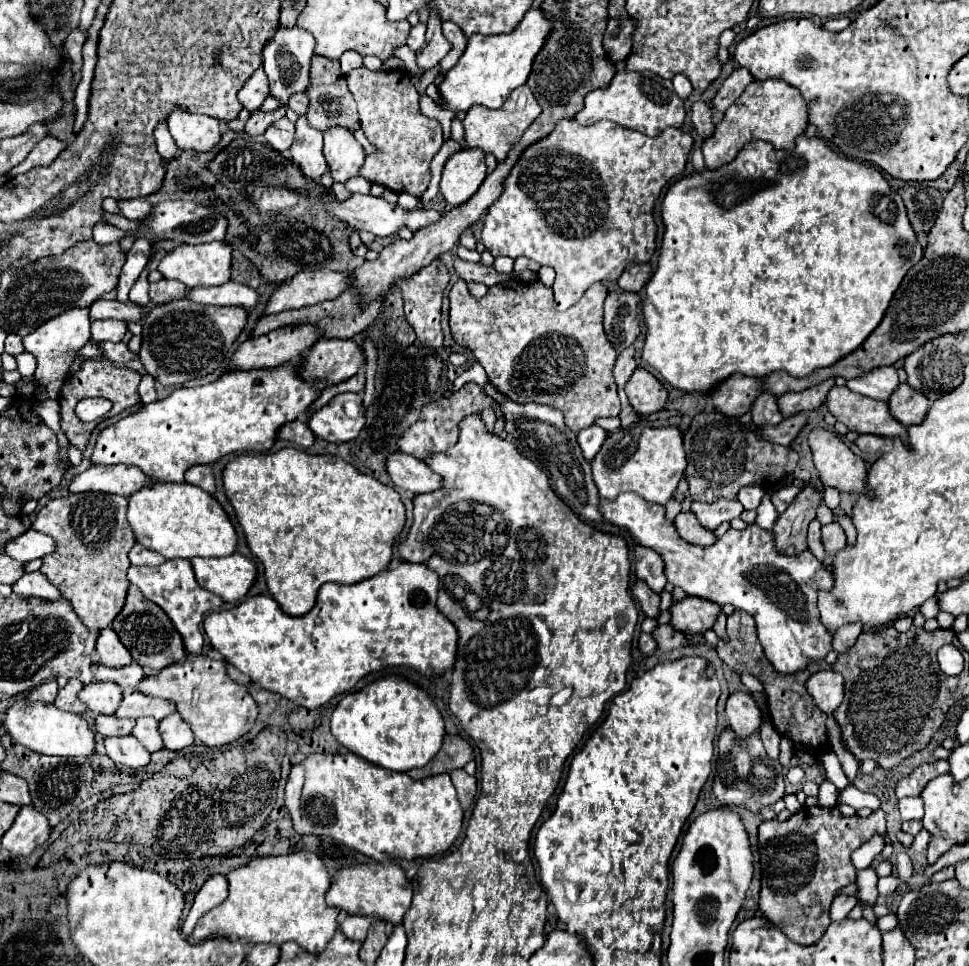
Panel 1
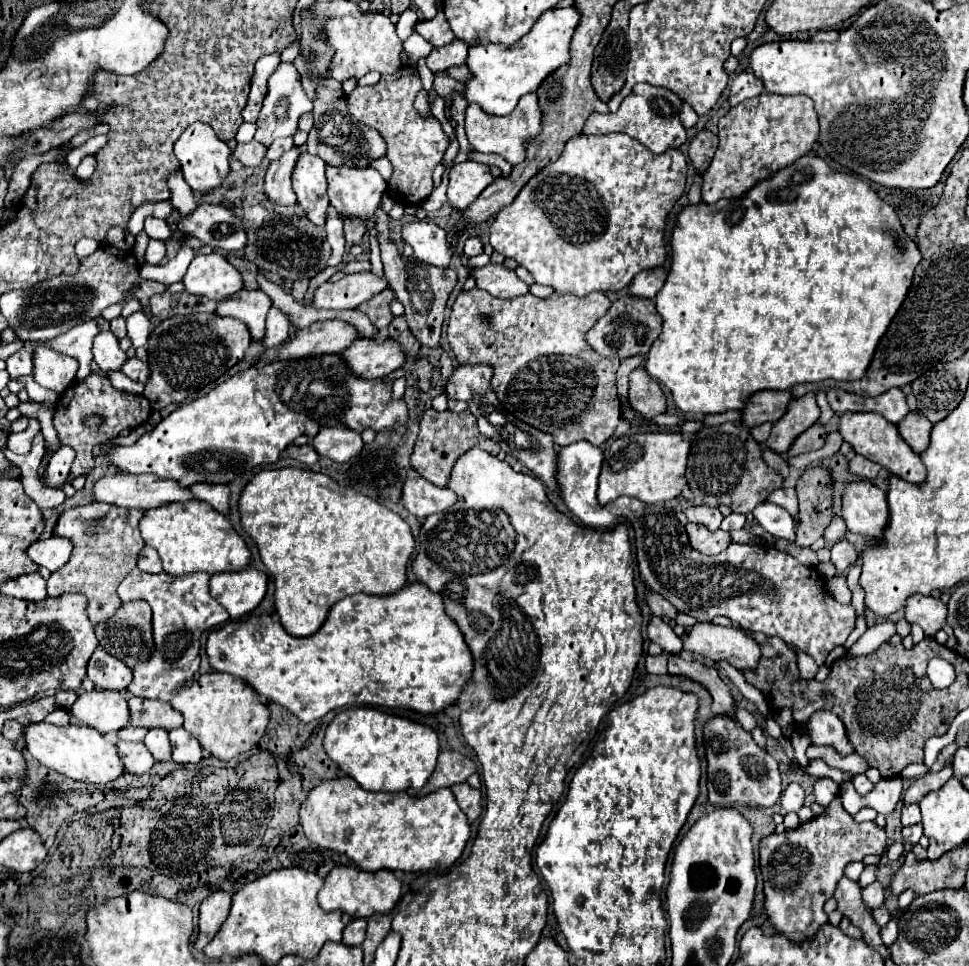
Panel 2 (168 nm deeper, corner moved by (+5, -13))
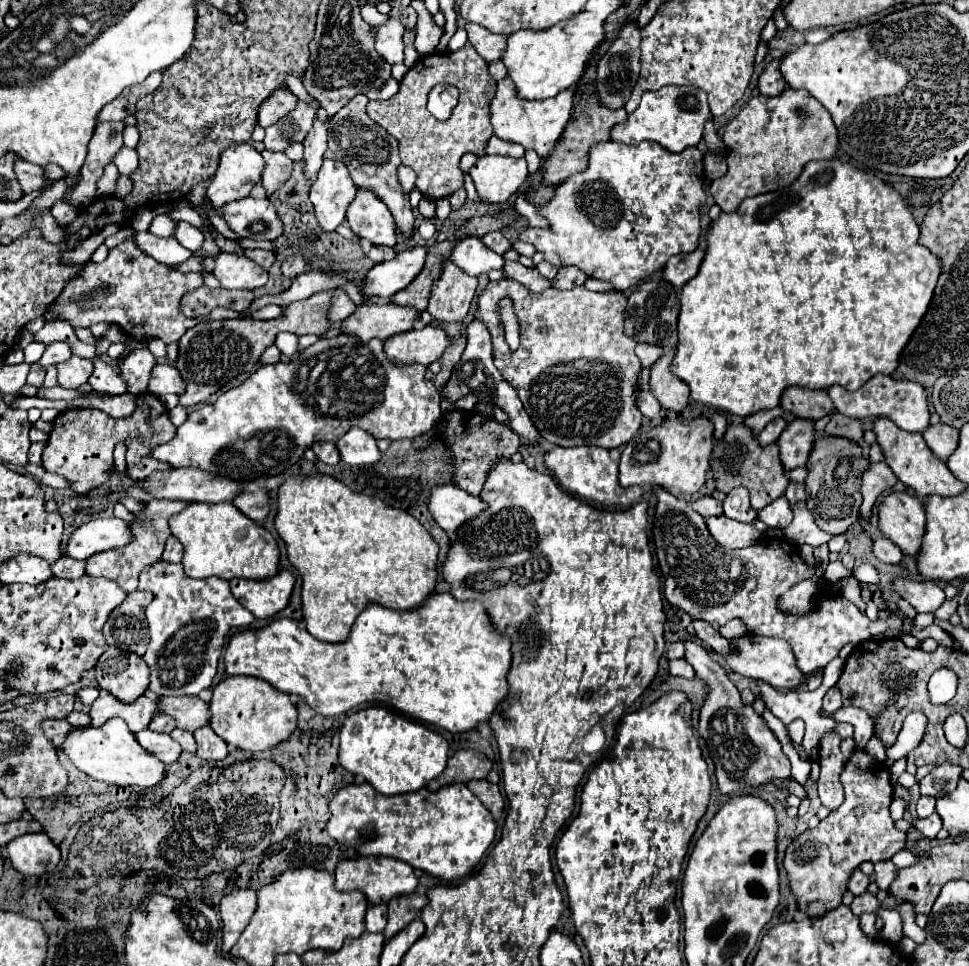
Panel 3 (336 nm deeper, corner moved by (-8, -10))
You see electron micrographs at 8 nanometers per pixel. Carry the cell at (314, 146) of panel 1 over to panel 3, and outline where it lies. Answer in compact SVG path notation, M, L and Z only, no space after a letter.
M325 160L309 192L315 218L325 232L333 232L345 220L347 206L353 202L355 192L357 188L345 170L345 164Z

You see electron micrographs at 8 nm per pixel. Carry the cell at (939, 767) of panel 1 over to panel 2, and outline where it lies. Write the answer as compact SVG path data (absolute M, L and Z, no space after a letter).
M944 767L942 771L938 773L926 773L918 779L914 779L914 783L906 789L904 793L904 805L912 805L912 803L918 803L926 793L930 791L938 791L948 779L952 777L952 769L950 767Z

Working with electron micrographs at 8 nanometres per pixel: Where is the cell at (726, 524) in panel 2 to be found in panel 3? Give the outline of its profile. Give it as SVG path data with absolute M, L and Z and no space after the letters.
M743 486L733 488L725 500L723 500L723 514L733 518L733 520L741 520L741 522L753 522L757 518L757 512L751 508L749 504L749 492Z

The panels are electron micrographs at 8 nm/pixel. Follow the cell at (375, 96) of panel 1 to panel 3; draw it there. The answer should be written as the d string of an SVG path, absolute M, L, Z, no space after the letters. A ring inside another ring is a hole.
M467 42L457 52L419 58L401 80L401 90L397 96L391 100L371 100L367 104L369 118L399 142L401 162L417 172L417 190L425 198L447 198L455 190L463 188L463 172L459 170L459 160L463 154L473 152L477 156L485 156L485 146L493 136L489 104L495 94L495 84L497 82L489 76L487 62ZM437 84L455 86L461 94L453 116L445 122L437 120L427 110L427 94Z

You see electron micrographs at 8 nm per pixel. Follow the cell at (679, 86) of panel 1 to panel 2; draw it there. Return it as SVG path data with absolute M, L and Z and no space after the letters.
M682 101L682 107L680 107L680 121L684 127L694 127L698 121L698 115L694 113L694 109L686 101Z

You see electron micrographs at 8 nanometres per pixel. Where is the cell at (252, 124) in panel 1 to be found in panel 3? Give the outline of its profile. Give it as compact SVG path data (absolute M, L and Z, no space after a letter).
M263 152L265 158L265 170L263 170L263 188L267 192L267 198L277 192L291 176L293 162L283 152Z

